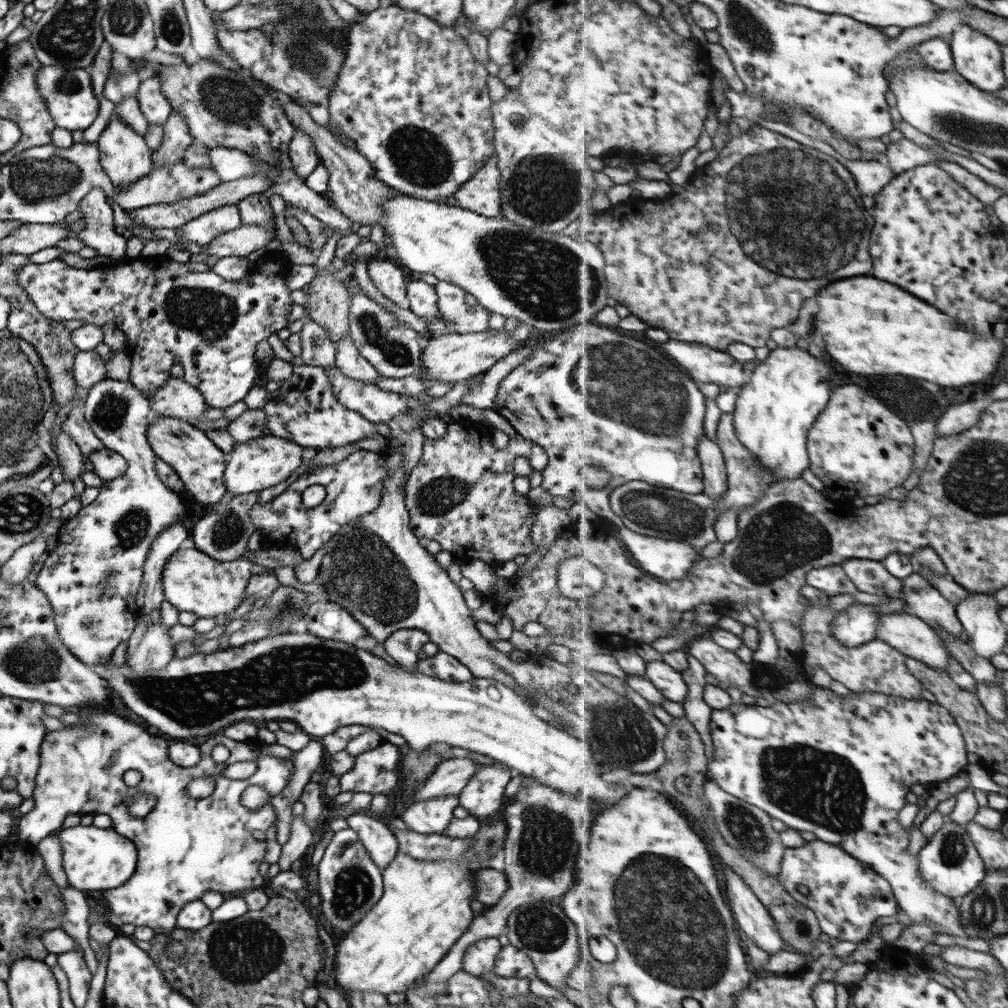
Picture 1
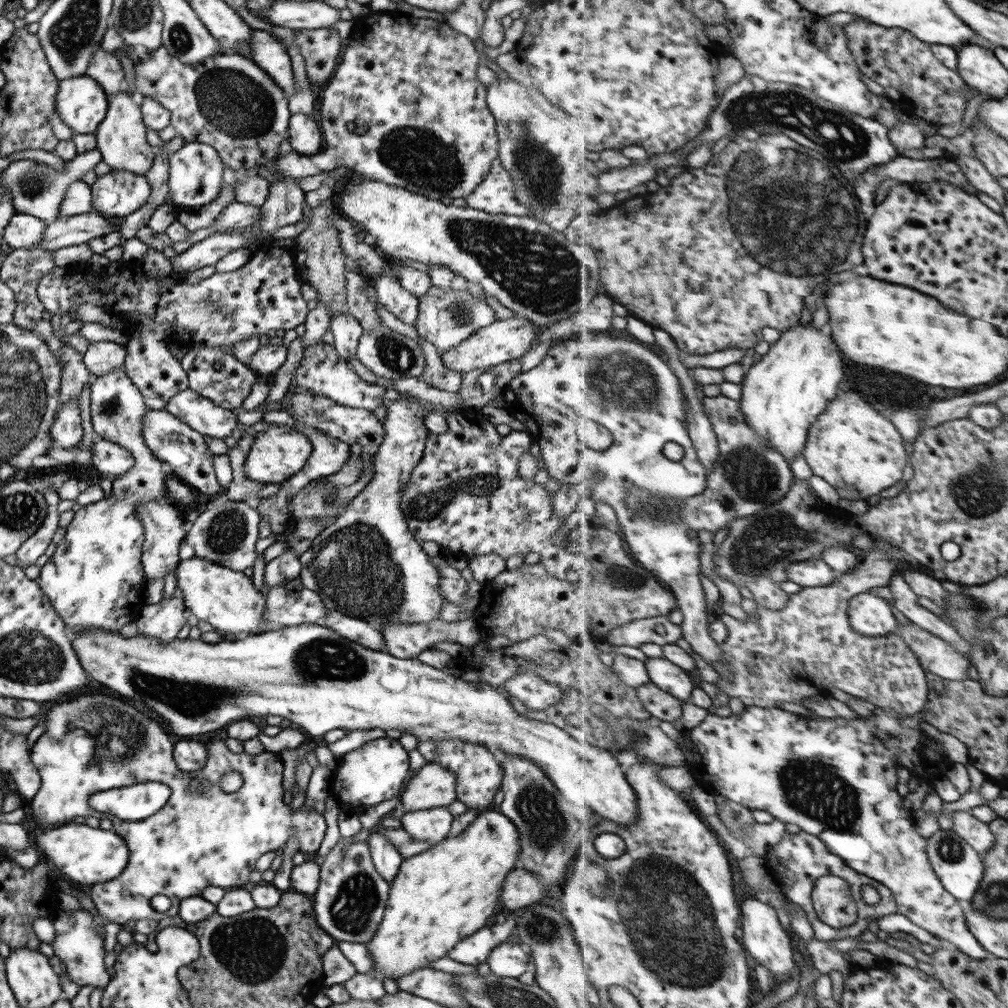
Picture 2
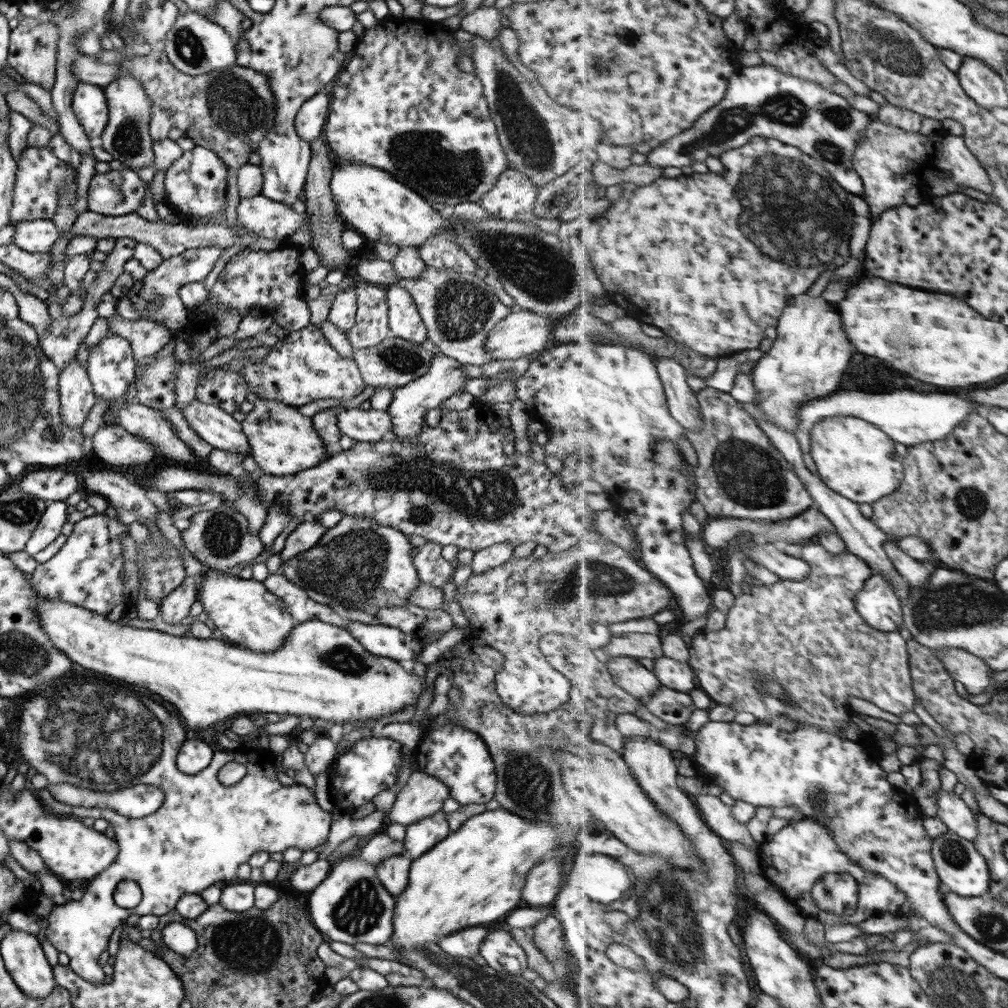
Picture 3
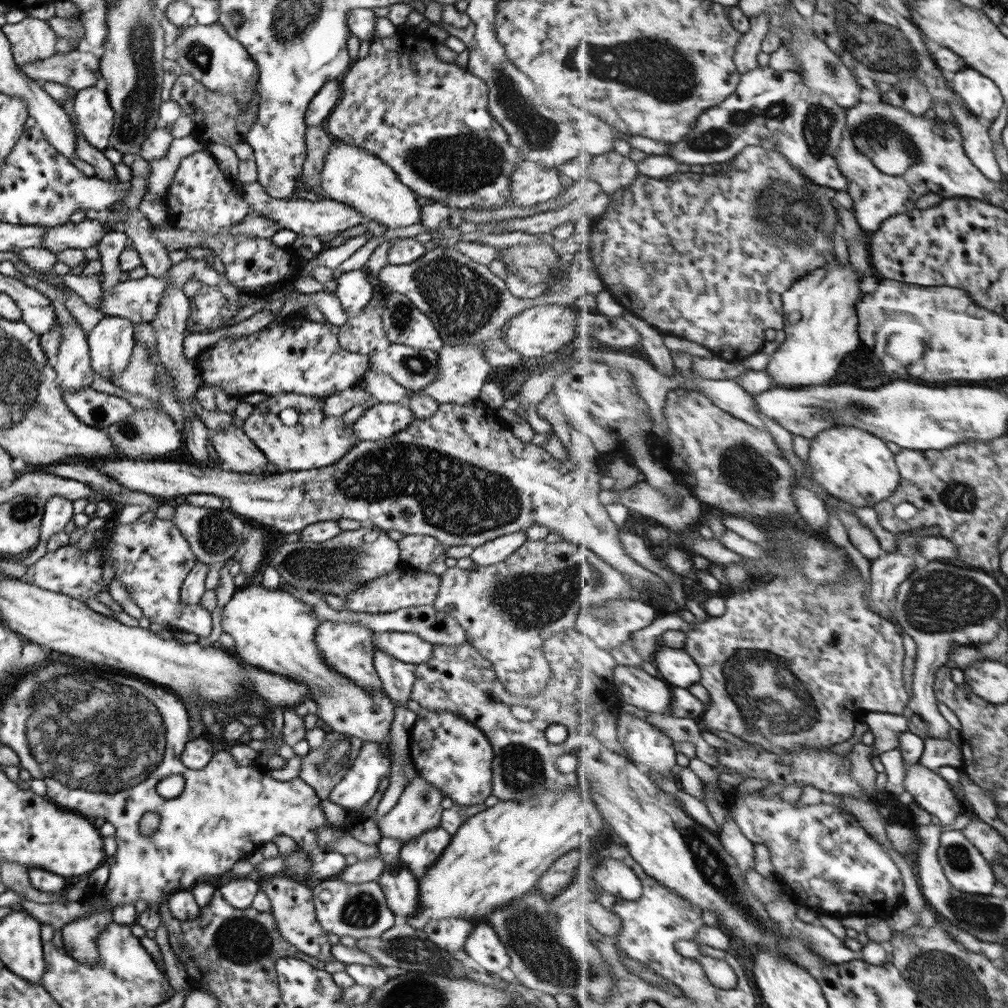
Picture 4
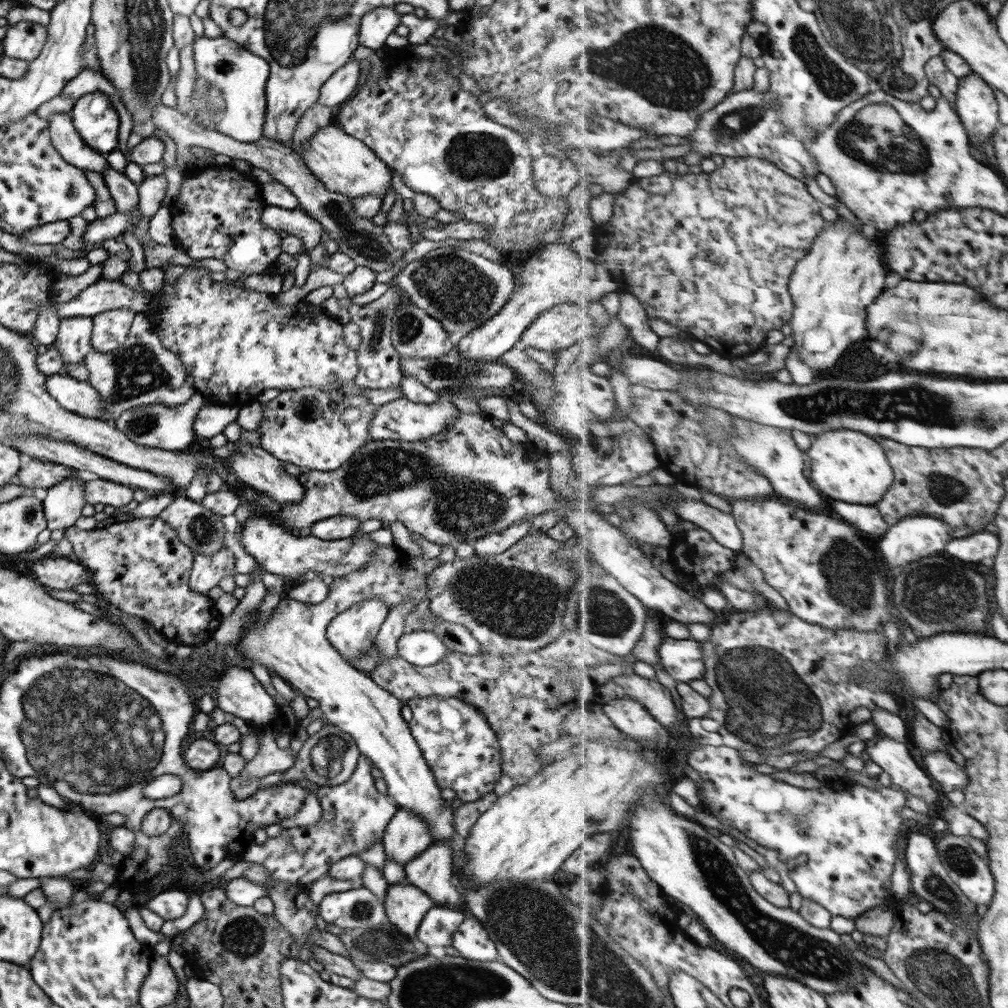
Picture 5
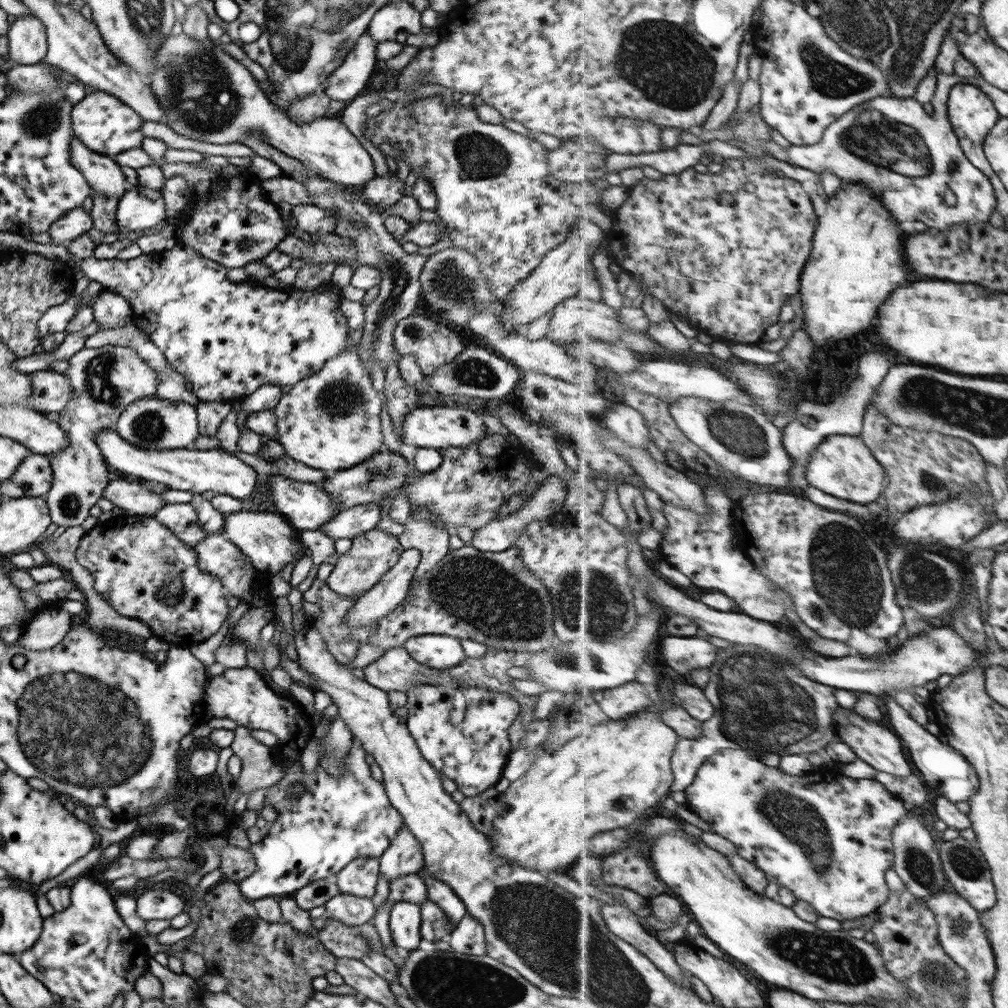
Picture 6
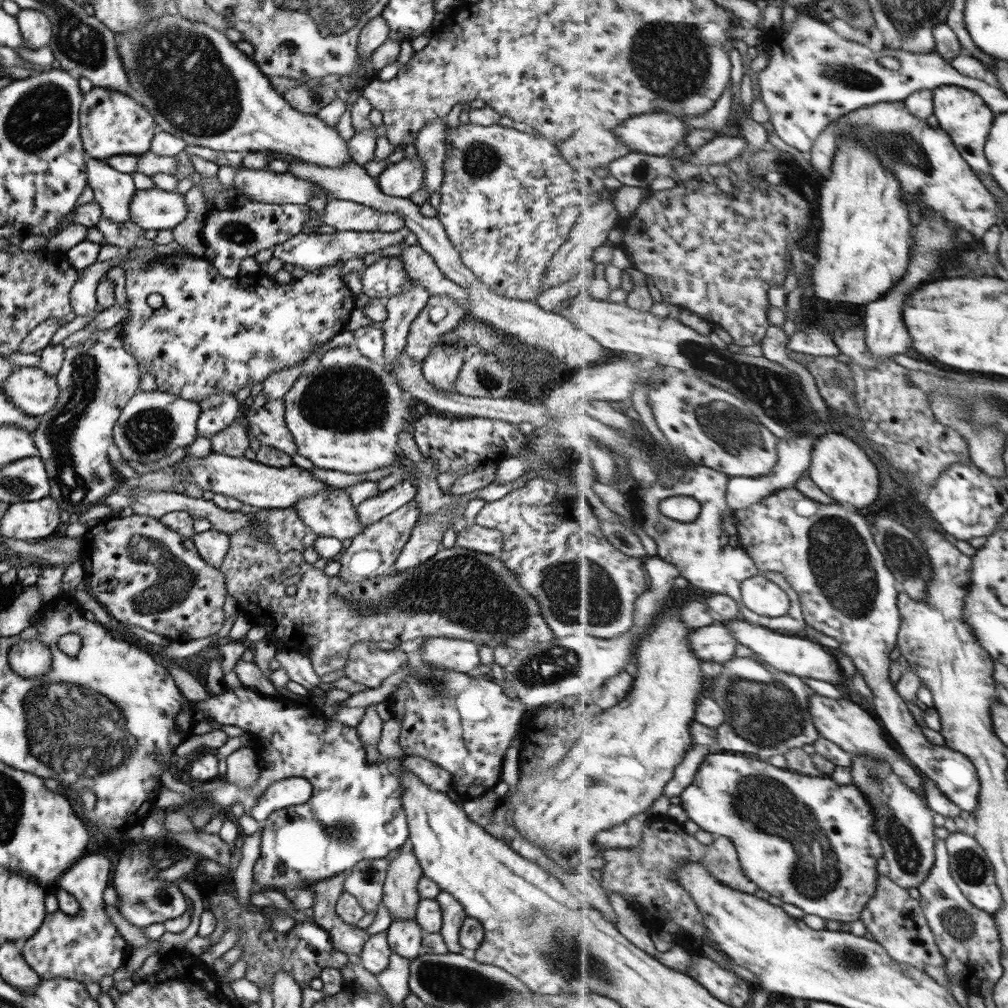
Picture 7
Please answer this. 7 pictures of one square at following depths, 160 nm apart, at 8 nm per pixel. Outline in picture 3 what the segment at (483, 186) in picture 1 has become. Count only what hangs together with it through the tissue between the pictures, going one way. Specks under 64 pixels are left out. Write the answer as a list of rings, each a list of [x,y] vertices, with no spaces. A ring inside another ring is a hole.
[[[507,168],[477,203],[497,219],[530,221],[538,190],[524,174]]]

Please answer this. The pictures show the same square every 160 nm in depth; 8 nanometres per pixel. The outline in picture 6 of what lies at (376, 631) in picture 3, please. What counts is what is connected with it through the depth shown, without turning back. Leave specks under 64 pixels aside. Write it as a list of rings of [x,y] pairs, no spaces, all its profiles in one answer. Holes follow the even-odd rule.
[[[422,634],[404,640],[402,647],[414,662],[441,671],[461,663],[464,650],[457,638],[442,634]]]

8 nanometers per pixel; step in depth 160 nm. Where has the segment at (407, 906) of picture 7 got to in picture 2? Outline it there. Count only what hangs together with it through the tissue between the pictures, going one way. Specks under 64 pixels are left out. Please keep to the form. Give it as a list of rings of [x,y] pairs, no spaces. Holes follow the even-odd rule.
[[[425,763],[405,786],[401,806],[405,813],[447,807],[456,800],[455,774],[437,763]]]

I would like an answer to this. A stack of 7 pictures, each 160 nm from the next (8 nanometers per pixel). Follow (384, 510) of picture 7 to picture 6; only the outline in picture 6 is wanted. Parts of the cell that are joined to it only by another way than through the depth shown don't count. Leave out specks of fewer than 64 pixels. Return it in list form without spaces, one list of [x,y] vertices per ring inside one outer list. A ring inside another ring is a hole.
[[[376,502],[359,504],[340,510],[330,521],[320,526],[320,531],[329,538],[352,539],[354,536],[374,528],[379,520],[380,505]]]

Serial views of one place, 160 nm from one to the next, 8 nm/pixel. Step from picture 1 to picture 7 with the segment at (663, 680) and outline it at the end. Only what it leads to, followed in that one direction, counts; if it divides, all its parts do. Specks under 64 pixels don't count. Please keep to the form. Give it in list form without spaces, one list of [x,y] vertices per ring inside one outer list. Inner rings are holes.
[[[721,622],[704,626],[690,634],[690,646],[701,661],[726,664],[735,658],[738,640],[730,628]]]

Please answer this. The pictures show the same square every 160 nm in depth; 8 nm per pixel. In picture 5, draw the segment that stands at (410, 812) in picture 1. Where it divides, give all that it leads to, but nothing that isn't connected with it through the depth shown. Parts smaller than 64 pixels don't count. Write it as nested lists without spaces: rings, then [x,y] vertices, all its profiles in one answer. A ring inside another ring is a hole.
[[[431,842],[403,866],[406,880],[422,890],[435,905],[463,909],[461,897],[452,884],[452,850],[447,843]]]

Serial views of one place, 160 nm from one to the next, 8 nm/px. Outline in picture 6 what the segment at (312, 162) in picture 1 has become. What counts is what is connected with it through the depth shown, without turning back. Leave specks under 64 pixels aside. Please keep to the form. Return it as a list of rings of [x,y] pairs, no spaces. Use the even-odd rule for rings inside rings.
[[[364,32],[355,43],[355,46],[343,57],[341,64],[331,71],[331,74],[327,77],[327,86],[323,89],[325,96],[329,100],[339,102],[349,102],[353,100],[357,95],[366,91],[368,88],[368,82],[370,77],[375,72],[375,42],[366,32]]]

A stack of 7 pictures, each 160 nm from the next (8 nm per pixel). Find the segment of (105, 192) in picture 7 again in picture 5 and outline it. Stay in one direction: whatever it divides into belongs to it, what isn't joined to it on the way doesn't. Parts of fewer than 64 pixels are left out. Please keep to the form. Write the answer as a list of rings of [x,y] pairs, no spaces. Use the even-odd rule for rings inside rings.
[[[55,113],[48,118],[48,133],[53,148],[67,164],[75,166],[81,170],[98,172],[102,176],[102,170],[107,166],[105,155],[101,155],[96,150],[89,148],[73,128],[70,113]]]

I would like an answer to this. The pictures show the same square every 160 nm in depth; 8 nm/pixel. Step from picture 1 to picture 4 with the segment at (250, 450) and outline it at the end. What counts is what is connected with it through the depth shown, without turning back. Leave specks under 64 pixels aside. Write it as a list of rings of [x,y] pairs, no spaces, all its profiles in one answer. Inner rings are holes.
[[[279,393],[254,405],[251,414],[244,418],[241,430],[267,458],[267,463],[277,467],[278,473],[325,468],[335,464],[353,445],[347,440],[352,434],[350,425],[341,421],[341,416],[327,416],[317,400],[323,397]],[[293,408],[298,414],[295,425],[286,426],[279,421],[280,410]]]

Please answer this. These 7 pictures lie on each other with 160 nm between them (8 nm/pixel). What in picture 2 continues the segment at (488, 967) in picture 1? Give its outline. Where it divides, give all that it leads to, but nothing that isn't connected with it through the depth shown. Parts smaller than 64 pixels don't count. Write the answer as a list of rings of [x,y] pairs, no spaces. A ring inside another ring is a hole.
[[[507,917],[504,921],[498,922],[490,927],[481,927],[473,934],[461,938],[447,956],[461,964],[472,964],[476,966],[480,962],[486,962],[489,953],[499,943],[508,941],[508,936],[514,932],[514,920]]]

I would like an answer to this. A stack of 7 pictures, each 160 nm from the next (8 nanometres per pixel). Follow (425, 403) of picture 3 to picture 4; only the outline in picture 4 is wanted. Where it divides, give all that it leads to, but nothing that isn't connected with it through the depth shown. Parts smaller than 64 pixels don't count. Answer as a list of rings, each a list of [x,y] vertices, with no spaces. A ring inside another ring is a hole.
[[[478,344],[474,346],[449,346],[443,345],[436,351],[436,377],[431,379],[418,392],[429,395],[439,404],[467,404],[477,401],[481,385],[487,380],[491,366],[482,355],[482,348]]]

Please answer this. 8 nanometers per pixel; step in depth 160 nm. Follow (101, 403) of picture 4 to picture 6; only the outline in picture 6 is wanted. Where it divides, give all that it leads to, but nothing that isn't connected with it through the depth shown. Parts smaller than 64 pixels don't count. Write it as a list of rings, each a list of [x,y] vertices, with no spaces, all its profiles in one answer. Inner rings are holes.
[[[51,369],[30,373],[32,404],[37,412],[56,414],[66,408],[72,399],[73,389],[68,378]]]

